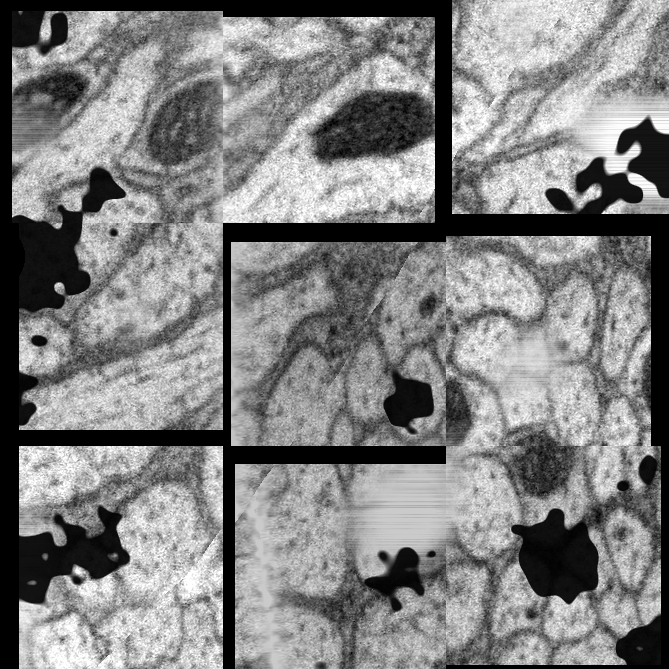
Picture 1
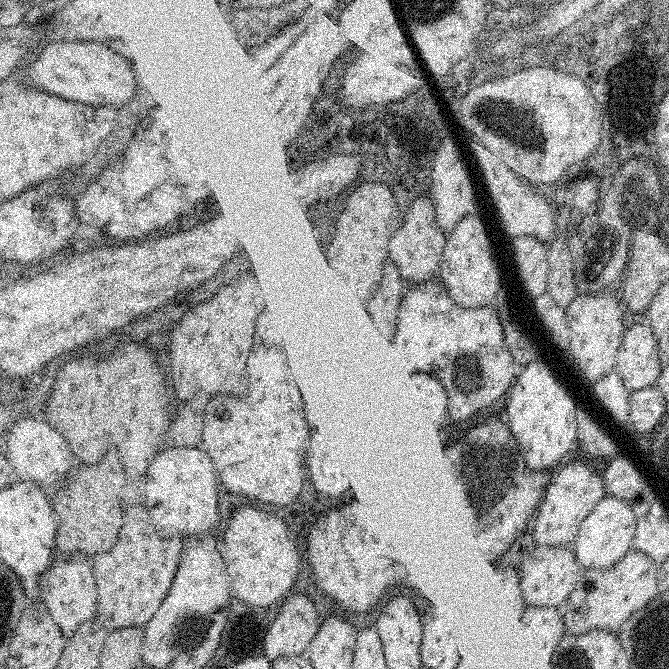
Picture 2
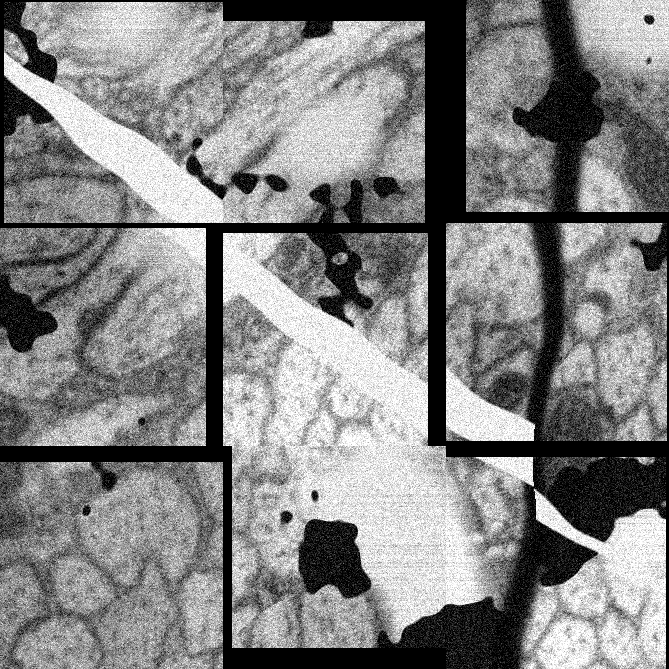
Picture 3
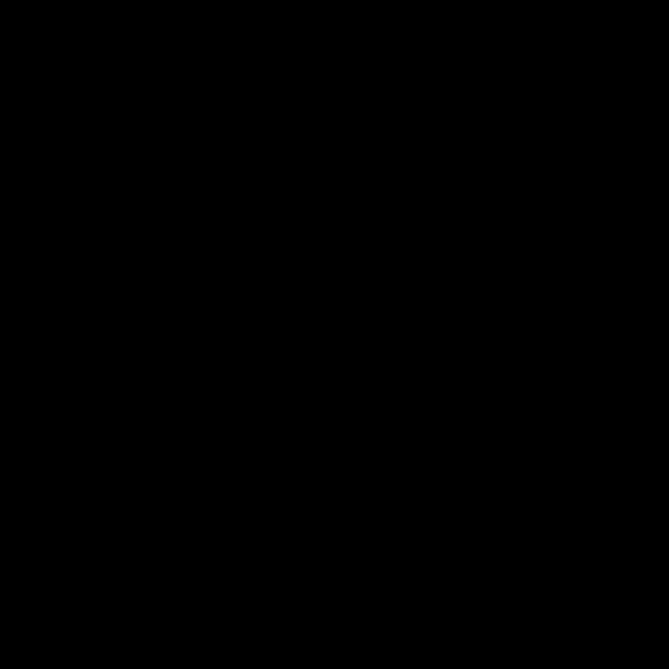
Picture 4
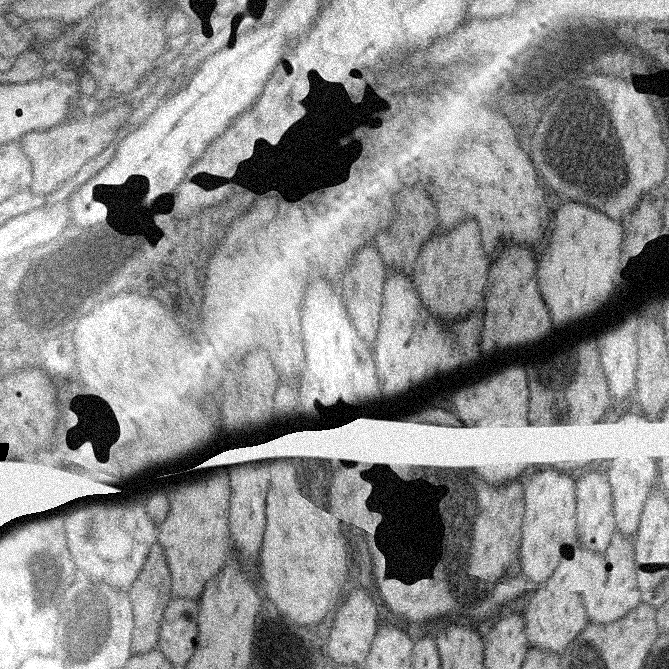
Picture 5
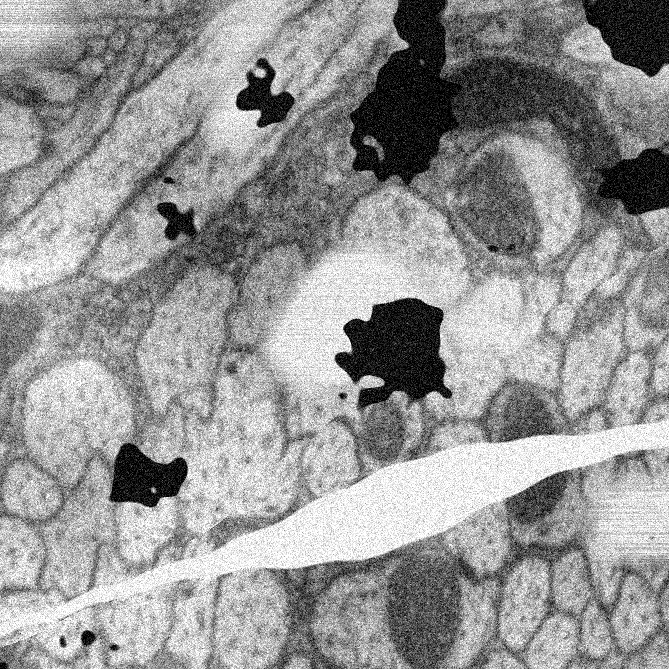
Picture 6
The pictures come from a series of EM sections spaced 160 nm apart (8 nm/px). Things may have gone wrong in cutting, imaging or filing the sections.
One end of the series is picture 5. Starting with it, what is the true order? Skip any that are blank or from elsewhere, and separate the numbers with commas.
5, 6, 3, 2, 1

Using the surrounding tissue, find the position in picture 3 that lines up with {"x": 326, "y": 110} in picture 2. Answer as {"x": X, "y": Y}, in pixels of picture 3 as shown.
{"x": 277, "y": 257}

